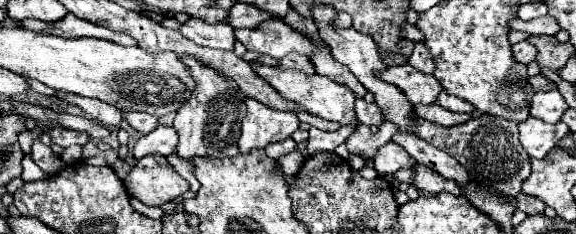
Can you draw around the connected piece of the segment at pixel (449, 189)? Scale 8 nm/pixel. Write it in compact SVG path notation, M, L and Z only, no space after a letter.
M420 163L414 165L414 181L412 185L424 193L430 193L430 195L438 195L442 191L446 193L452 193L452 195L460 195L460 187L450 181L450 179L444 179L442 175L438 175L436 171L428 169L428 167L422 167Z

